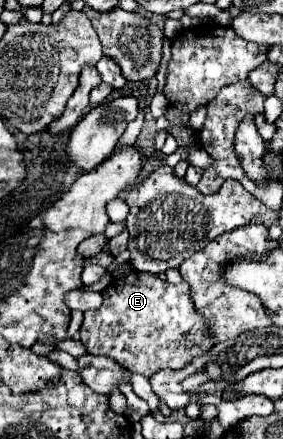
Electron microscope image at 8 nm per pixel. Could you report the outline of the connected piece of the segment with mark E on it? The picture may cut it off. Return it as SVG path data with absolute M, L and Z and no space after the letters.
M133 271L125 279L113 279L103 291L103 305L99 311L87 311L83 325L81 325L81 343L87 347L87 353L91 355L107 355L125 365L127 369L141 373L145 377L153 375L159 369L181 369L197 355L205 355L213 345L215 339L211 339L207 331L207 319L195 311L195 303L191 303L191 293L187 283L171 285L169 281L159 279L151 273L137 273Z

